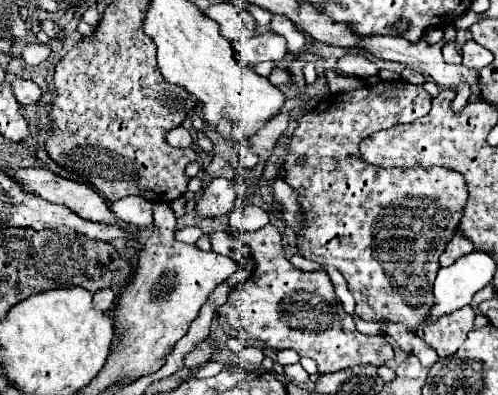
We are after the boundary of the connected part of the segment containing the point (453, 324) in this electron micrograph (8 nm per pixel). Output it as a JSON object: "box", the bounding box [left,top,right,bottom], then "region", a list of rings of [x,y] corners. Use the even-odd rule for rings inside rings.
{"box":[422,307,474,357],"region":[[[462,307],[454,315],[442,317],[438,323],[422,327],[422,339],[438,351],[440,357],[450,357],[466,341],[468,331],[474,327],[472,307]]]}

